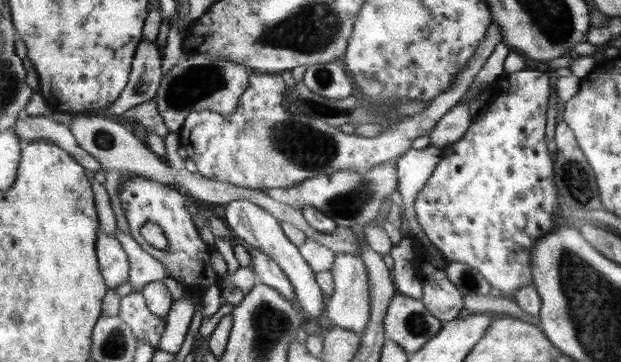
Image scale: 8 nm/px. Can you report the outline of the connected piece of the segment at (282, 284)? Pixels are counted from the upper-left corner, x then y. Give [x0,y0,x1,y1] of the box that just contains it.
[249,247,295,302]

